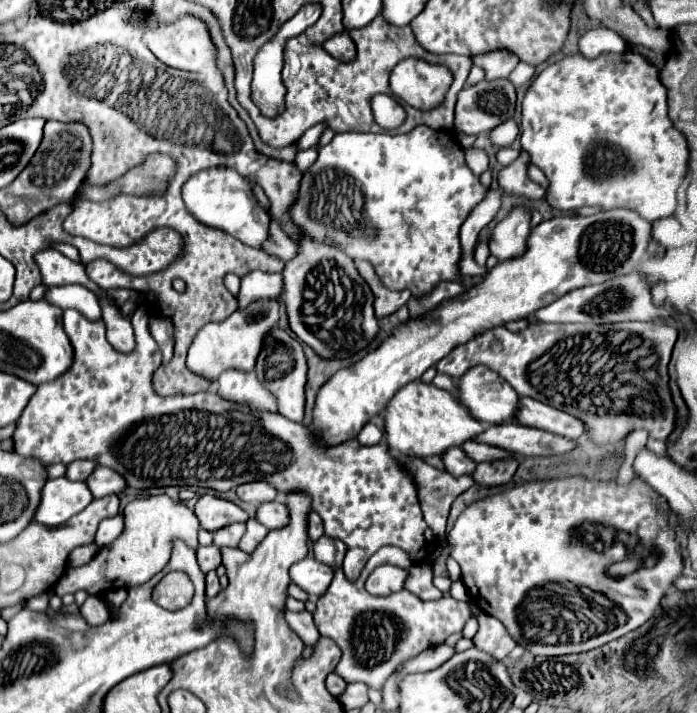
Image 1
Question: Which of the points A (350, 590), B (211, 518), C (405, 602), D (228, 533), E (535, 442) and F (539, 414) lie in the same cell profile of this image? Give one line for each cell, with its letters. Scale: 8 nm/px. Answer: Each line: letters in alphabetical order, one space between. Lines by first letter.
A C
B
D
E
F

